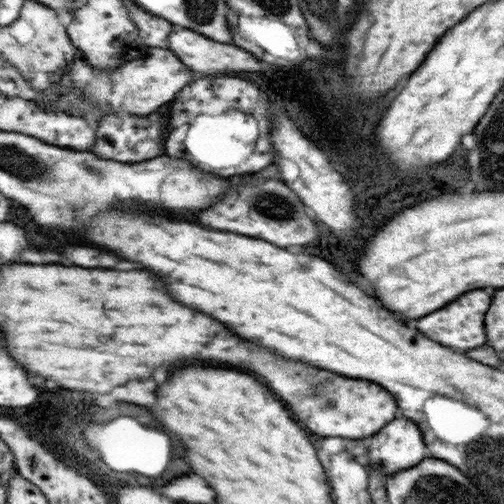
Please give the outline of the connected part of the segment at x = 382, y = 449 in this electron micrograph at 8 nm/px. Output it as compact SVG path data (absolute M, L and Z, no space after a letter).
M408 418L392 420L380 430L380 434L366 440L370 448L370 452L366 452L368 474L370 469L376 469L384 478L398 470L416 466L430 454L420 427Z

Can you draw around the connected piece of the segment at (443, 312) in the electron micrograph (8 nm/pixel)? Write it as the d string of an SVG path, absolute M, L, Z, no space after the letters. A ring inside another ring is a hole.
M472 290L462 294L458 300L450 302L448 306L424 316L418 320L418 328L428 334L428 338L440 342L442 346L458 348L458 350L472 350L486 344L486 328L484 328L484 314L490 306L490 296L484 290Z

